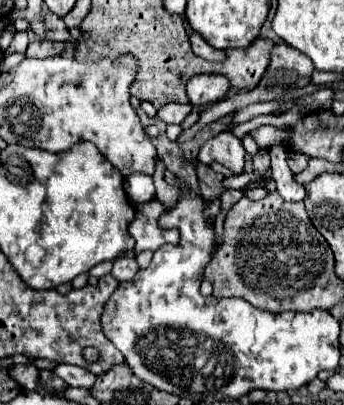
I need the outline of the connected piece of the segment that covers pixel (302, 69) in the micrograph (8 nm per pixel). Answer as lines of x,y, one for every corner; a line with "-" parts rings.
285,42
273,46
273,50
271,50
271,64
267,66
267,70
265,70
261,82
257,84
257,88
247,90
247,92
239,92
239,94
231,94
231,96
219,100
219,104
215,104
215,106
211,106
211,108
205,108
205,110
201,112
199,122
196,122
191,128
183,130
177,142
182,144
191,140
203,126
207,126
207,124
211,124
211,122
215,122
215,120
219,120
219,118
231,114
233,110
241,110
241,108
245,108
245,106
249,106
249,104
257,104
257,102
271,102
271,100
277,100
277,98
285,96
287,92
291,92
293,88
305,88
305,86
311,82
313,70
315,70
315,68
313,68
311,60
307,60
307,56
303,56
299,50
291,48
291,46
285,44

